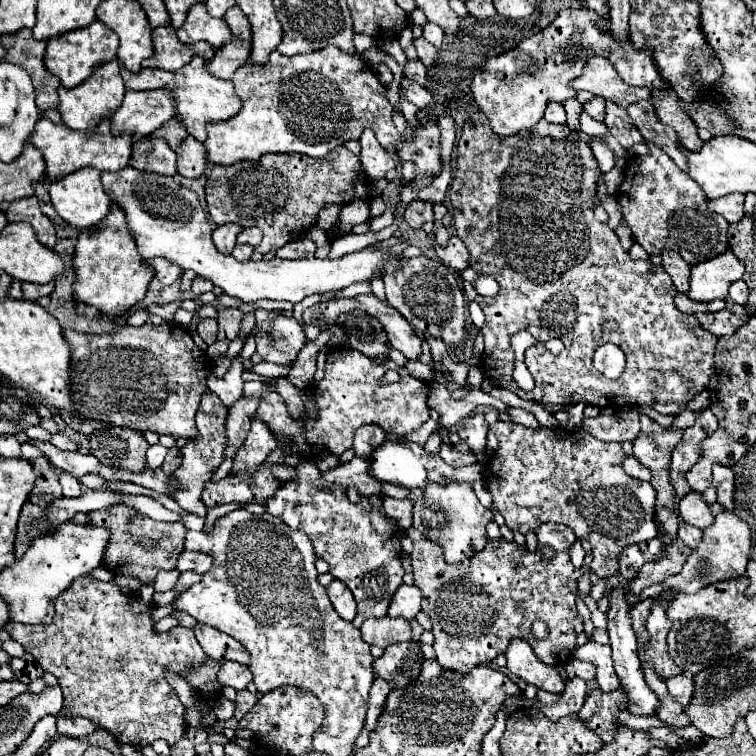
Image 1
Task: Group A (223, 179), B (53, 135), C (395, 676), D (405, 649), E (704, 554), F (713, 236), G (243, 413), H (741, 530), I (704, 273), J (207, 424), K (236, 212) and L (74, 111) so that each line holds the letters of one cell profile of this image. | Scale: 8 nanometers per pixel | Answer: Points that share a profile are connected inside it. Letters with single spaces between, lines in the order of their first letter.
A K
B
C D
E H
F
G
I
J
L

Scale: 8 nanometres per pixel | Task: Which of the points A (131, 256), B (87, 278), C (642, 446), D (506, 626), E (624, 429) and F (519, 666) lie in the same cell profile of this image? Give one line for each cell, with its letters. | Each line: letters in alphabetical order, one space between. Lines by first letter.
A B
C
D
E
F

